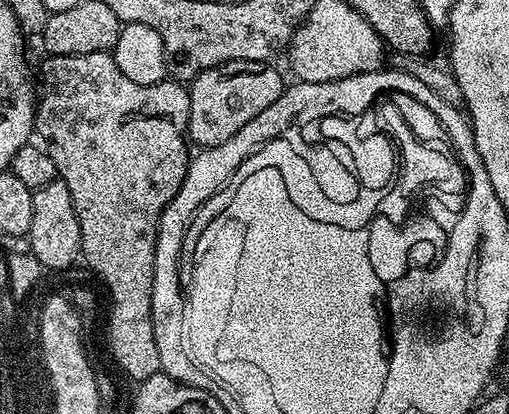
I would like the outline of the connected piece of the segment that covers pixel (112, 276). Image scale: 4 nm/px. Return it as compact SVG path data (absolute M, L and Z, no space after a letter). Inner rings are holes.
M111 51L95 52L94 54L74 54L73 56L49 55L48 61L40 68L40 76L44 79L44 89L39 89L38 103L36 104L36 122L34 132L41 136L43 147L54 158L56 174L70 190L70 198L74 202L74 210L78 214L80 227L80 250L83 263L88 263L98 275L104 279L108 292L112 295L112 309L108 312L108 348L112 351L112 360L135 382L143 382L146 378L160 372L158 362L158 346L154 346L154 322L150 310L150 294L154 282L154 254L156 253L156 235L162 214L166 206L178 194L182 182L186 178L188 161L190 159L190 141L188 139L188 123L190 122L190 94L183 83L171 78L150 86L138 86L138 82L130 82L122 70L118 70L116 60Z

